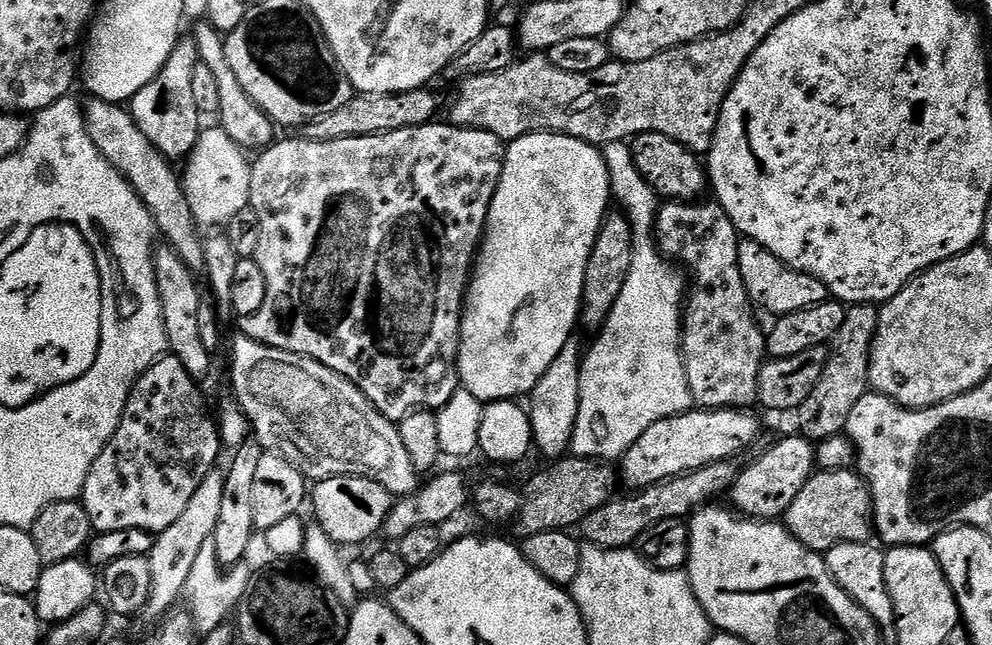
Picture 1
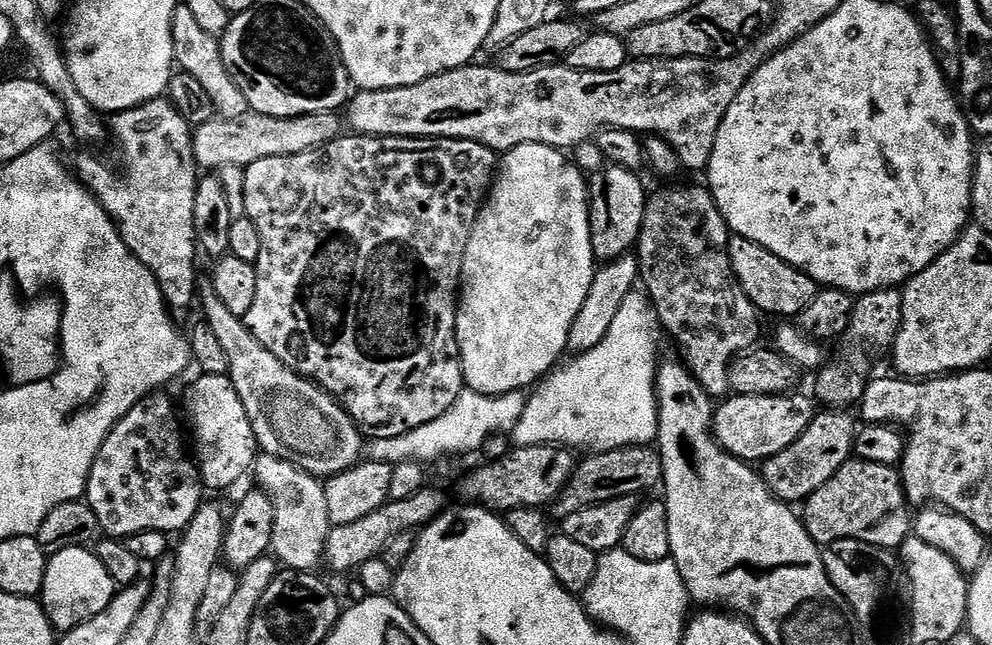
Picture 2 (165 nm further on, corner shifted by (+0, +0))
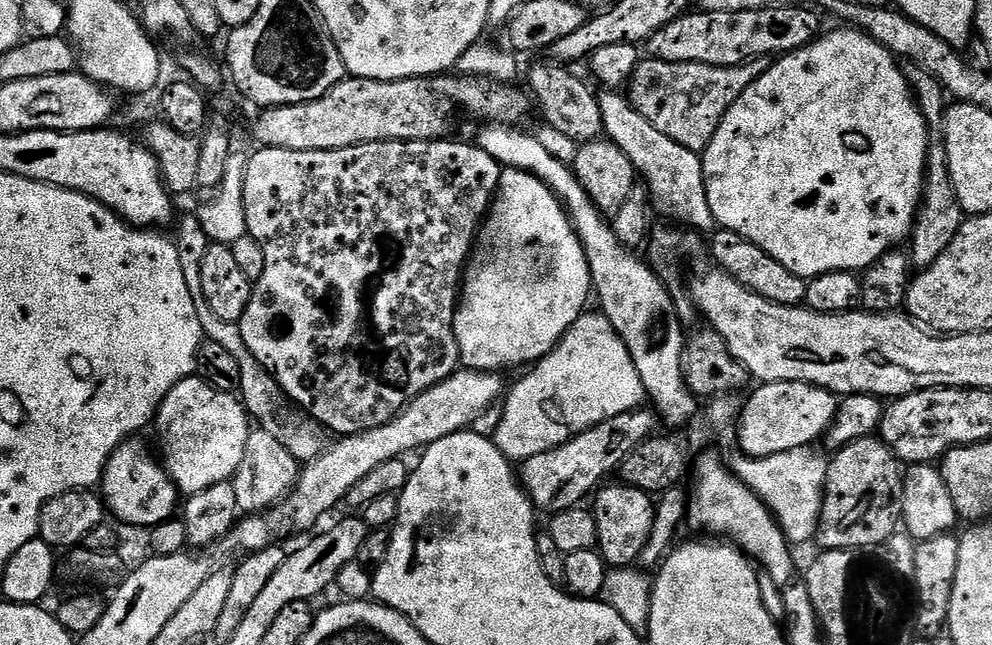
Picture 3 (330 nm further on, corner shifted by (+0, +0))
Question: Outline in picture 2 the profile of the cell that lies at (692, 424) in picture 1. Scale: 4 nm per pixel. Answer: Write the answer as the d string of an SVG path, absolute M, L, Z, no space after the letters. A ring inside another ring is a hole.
M729 395L715 409L712 430L720 447L745 462L763 462L786 450L808 429L814 415L813 401L804 396L737 396Z

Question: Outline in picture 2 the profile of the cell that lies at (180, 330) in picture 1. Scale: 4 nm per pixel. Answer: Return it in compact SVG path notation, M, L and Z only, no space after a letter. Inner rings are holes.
M167 98L140 104L125 112L115 113L110 128L114 140L120 143L124 155L124 180L116 180L116 172L108 164L99 164L92 156L84 156L74 168L81 184L99 200L100 205L118 225L124 245L132 251L139 267L148 271L149 277L160 287L159 295L173 313L184 312L198 300L198 275L196 256L198 245L194 234L194 194L198 183L198 165L192 149L193 129L178 114Z

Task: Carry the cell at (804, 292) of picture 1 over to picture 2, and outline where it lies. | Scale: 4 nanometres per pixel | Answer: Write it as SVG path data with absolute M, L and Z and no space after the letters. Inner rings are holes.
M732 234L728 237L728 252L732 273L757 313L765 317L768 315L796 318L802 310L806 310L806 306L810 306L810 302L814 302L818 291L816 281L799 268L790 266L782 258L770 254L770 250L758 246L758 242L750 242L750 238Z

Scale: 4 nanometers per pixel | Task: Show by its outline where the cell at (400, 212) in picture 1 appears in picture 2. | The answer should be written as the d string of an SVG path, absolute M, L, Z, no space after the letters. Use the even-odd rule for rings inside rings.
M347 134L341 140L332 140L323 146L315 148L313 152L306 154L294 154L286 158L262 158L262 162L254 162L249 168L243 169L244 176L244 208L243 215L250 217L254 226L258 226L258 234L262 234L262 254L258 254L256 259L256 277L258 278L258 290L254 290L254 306L242 318L244 324L274 354L283 362L287 368L293 368L299 376L306 380L311 380L313 384L324 389L345 412L357 428L365 437L374 439L392 439L398 435L404 435L416 427L424 426L428 422L439 418L446 410L453 406L454 400L458 398L460 392L464 391L464 371L460 368L460 343L456 341L456 309L458 307L458 293L460 291L460 271L462 270L462 258L466 250L468 234L472 231L473 221L475 221L494 180L494 169L498 164L498 156L493 149L487 148L485 144L479 144L473 140L441 140L439 138L413 138L411 136L358 136Z

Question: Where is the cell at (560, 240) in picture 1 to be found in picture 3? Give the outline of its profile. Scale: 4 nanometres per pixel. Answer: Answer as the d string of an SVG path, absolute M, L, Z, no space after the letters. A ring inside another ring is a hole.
M505 167L500 173L500 181L496 187L495 197L482 221L482 227L474 241L474 247L470 253L470 259L466 265L466 271L462 276L462 295L458 300L456 309L456 321L454 322L454 334L460 347L460 358L465 369L474 372L499 373L500 368L516 368L519 364L531 366L543 356L548 356L560 343L560 340L572 329L578 317L585 315L588 304L588 294L593 291L591 270L588 265L583 244L579 240L574 226L571 224L568 213L560 198L539 180L532 172L522 169Z

